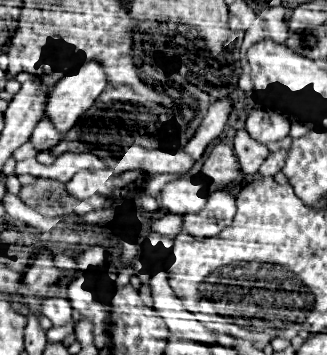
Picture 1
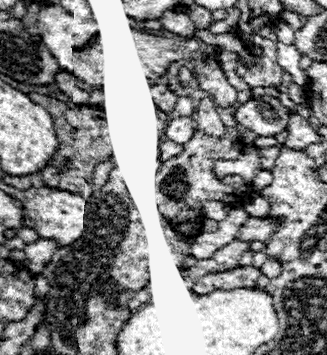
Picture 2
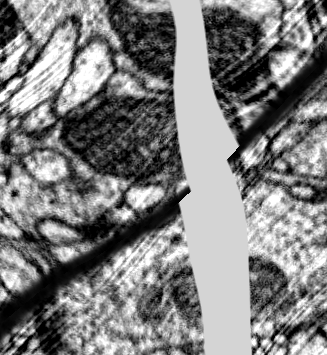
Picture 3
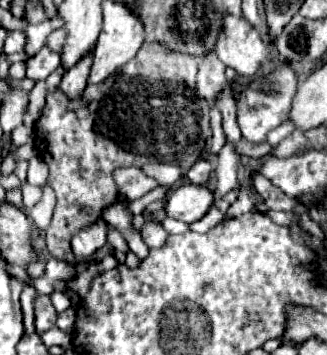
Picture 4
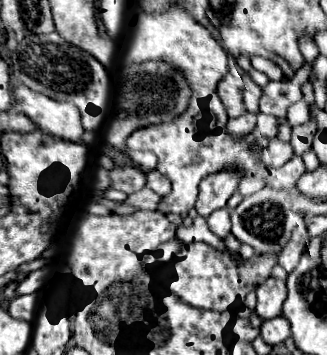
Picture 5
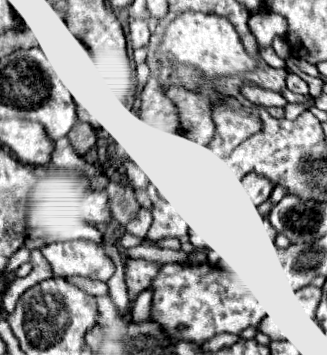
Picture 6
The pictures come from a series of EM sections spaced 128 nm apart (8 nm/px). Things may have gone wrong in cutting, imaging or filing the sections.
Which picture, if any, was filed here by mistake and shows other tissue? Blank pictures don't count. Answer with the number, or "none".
2

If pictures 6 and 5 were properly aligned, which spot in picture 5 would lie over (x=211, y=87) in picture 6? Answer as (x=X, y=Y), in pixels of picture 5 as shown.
(x=164, y=78)

